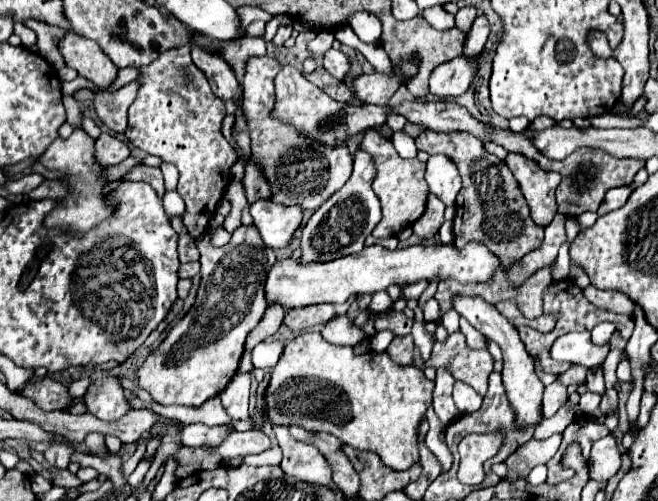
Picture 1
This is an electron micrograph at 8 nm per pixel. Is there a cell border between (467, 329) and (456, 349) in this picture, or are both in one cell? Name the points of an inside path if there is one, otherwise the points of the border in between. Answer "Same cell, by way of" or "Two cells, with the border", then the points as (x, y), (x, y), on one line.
Two cells, with the border (460, 331), (465, 336), (466, 344), (470, 346), (471, 349), (487, 349)

